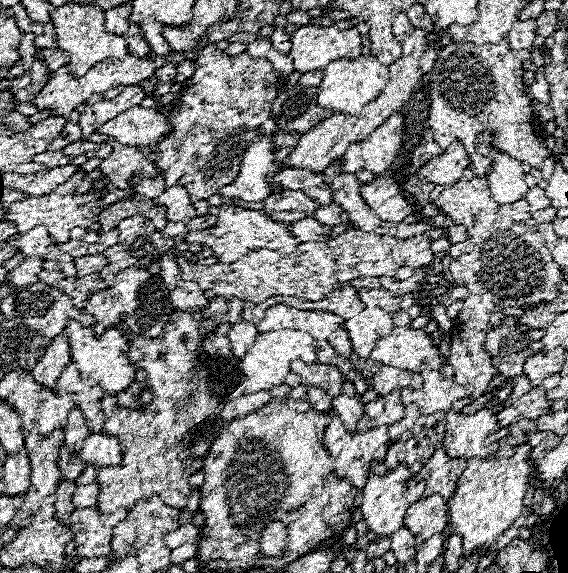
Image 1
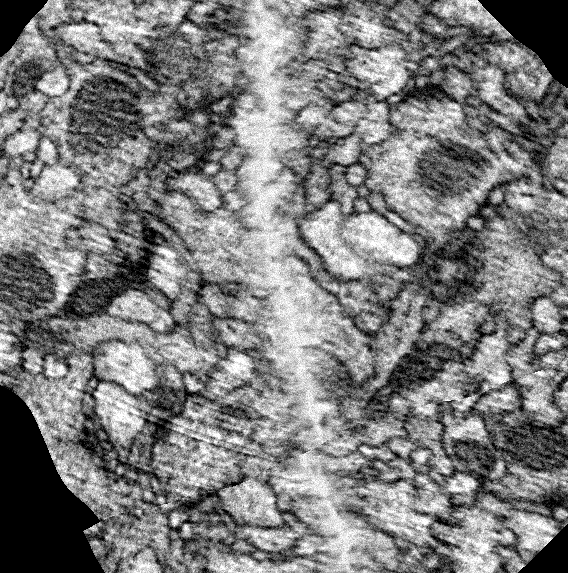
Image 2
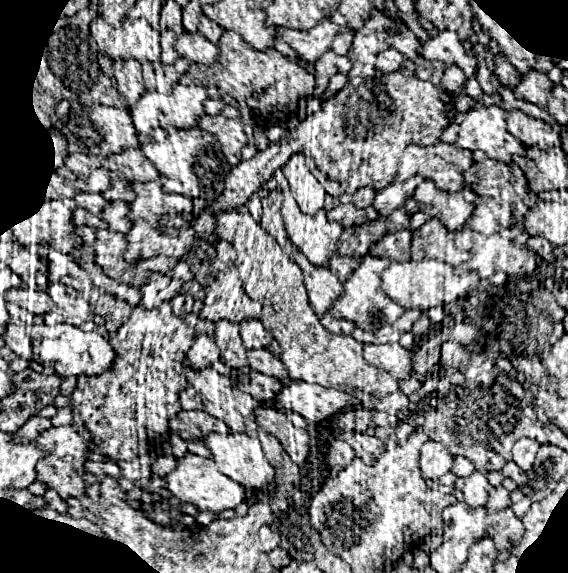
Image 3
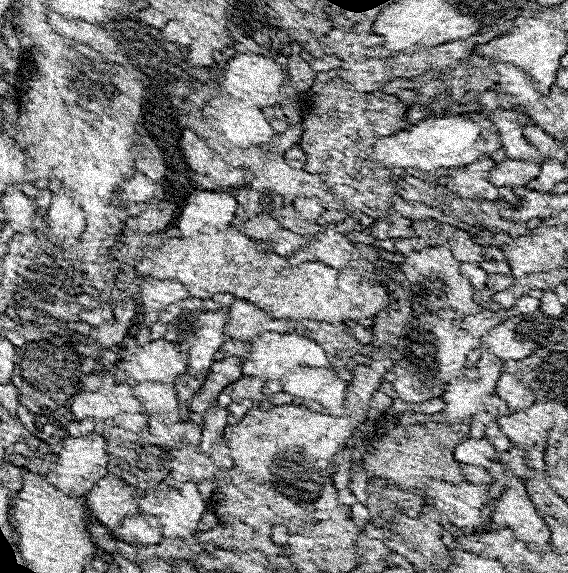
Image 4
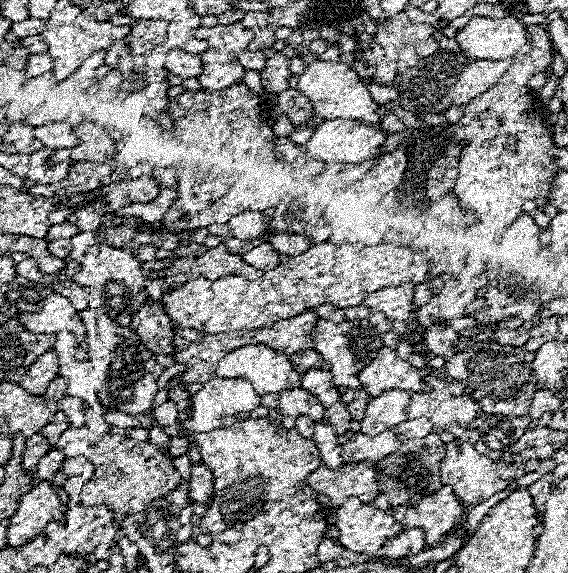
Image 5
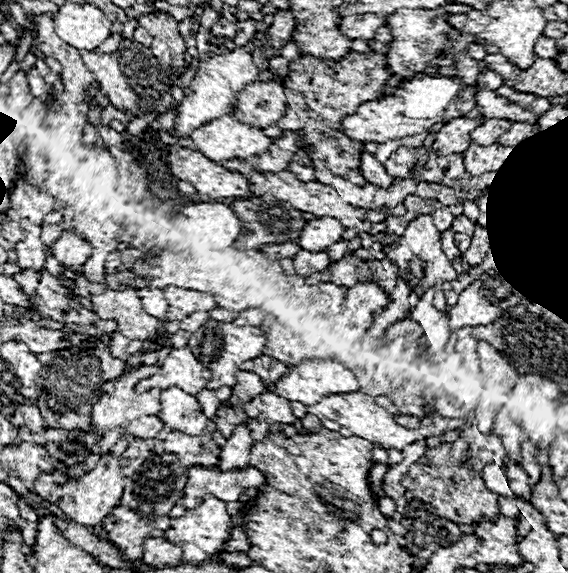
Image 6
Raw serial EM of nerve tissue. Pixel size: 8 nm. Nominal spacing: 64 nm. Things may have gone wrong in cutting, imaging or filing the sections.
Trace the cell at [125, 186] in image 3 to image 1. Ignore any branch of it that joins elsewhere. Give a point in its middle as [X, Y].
[86, 265]

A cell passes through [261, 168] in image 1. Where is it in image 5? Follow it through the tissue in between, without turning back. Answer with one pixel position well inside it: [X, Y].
[248, 226]

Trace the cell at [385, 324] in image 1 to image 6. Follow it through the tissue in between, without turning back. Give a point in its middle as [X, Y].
[223, 346]

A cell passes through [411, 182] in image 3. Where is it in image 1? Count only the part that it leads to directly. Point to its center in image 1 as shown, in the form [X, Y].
[349, 407]

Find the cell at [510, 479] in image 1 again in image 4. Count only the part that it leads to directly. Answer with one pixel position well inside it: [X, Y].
[54, 541]

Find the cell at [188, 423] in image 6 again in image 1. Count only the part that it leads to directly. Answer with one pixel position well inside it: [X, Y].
[384, 382]

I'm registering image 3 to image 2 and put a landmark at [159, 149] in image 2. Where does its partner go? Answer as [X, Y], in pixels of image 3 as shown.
[438, 377]

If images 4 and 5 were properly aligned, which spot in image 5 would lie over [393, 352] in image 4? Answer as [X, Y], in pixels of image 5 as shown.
[152, 358]

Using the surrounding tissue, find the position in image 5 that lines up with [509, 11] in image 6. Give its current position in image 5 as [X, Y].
[79, 25]

